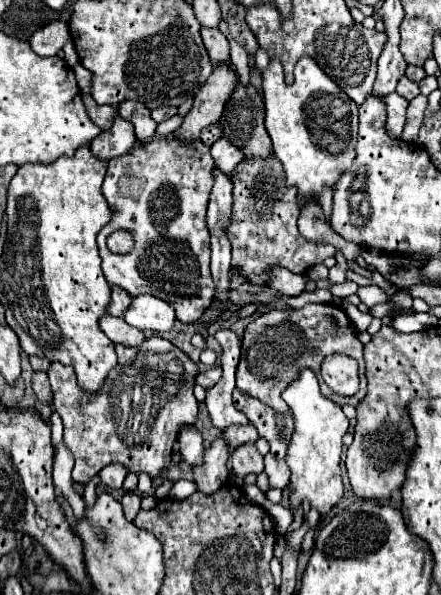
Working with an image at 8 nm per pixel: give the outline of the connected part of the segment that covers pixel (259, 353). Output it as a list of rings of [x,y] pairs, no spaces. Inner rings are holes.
[[[308,303],[302,309],[270,309],[268,313],[260,315],[254,323],[250,323],[244,331],[242,341],[242,355],[236,371],[236,387],[252,397],[260,399],[262,403],[270,405],[276,411],[288,413],[288,405],[280,397],[286,385],[290,385],[302,369],[312,369],[318,375],[320,389],[326,397],[336,401],[338,405],[356,405],[366,395],[366,377],[364,377],[364,357],[362,357],[362,343],[356,339],[356,331],[352,321],[346,313],[336,305],[314,305]],[[330,353],[346,353],[352,355],[360,369],[362,369],[362,385],[356,395],[340,397],[336,395],[320,375],[320,363]]]

